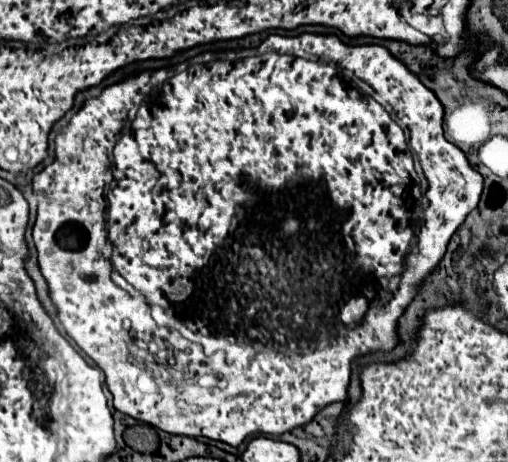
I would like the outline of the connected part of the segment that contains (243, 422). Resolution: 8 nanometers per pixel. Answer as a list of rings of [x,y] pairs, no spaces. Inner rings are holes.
[[[306,32],[306,34],[300,34],[300,36],[304,36],[304,38],[308,38],[308,40],[316,40],[316,56],[314,56],[314,54],[306,54],[306,52],[304,52],[304,42],[308,42],[308,40],[296,40],[296,36],[292,36],[292,40],[284,40],[284,36],[280,36],[280,34],[270,34],[270,36],[268,36],[268,38],[266,38],[266,40],[264,40],[264,42],[262,42],[262,44],[260,44],[260,46],[258,46],[258,48],[256,48],[256,52],[264,52],[264,50],[274,50],[274,52],[264,52],[264,54],[258,54],[258,56],[248,56],[248,58],[244,58],[244,60],[236,60],[236,62],[232,62],[232,60],[231,60],[231,53],[232,53],[232,51],[226,51],[226,52],[219,52],[219,53],[221,53],[221,54],[219,54],[219,56],[218,56],[218,57],[217,57],[217,58],[208,58],[208,56],[206,56],[206,52],[204,52],[204,54],[198,54],[198,56],[200,56],[200,58],[192,58],[192,60],[188,60],[188,61],[185,61],[185,62],[182,62],[182,63],[179,63],[179,64],[177,64],[177,65],[176,65],[176,66],[174,66],[174,67],[171,67],[171,68],[161,68],[161,69],[158,69],[158,70],[143,70],[143,71],[141,71],[141,72],[138,72],[138,74],[133,74],[133,75],[128,75],[128,76],[125,76],[125,77],[124,77],[124,78],[123,78],[123,79],[122,79],[122,81],[121,81],[121,82],[118,82],[118,83],[116,83],[116,84],[113,84],[113,85],[110,85],[110,86],[107,86],[107,87],[106,87],[106,88],[105,88],[105,89],[104,89],[104,90],[103,90],[103,91],[102,91],[102,93],[101,93],[101,94],[100,94],[100,96],[96,96],[96,98],[86,98],[86,100],[84,100],[84,102],[82,102],[82,108],[80,108],[80,110],[78,110],[78,112],[76,112],[76,114],[74,114],[74,116],[72,116],[72,120],[70,120],[70,122],[68,122],[68,124],[66,124],[66,126],[64,126],[64,128],[62,128],[62,130],[60,130],[60,134],[62,134],[62,132],[64,132],[64,134],[66,134],[66,132],[68,132],[68,136],[66,136],[66,138],[64,138],[64,136],[62,136],[62,142],[56,142],[56,140],[54,140],[54,144],[56,144],[56,148],[62,148],[62,150],[56,150],[56,148],[54,148],[54,154],[56,154],[56,152],[58,152],[58,156],[54,156],[54,162],[52,162],[52,166],[54,166],[54,168],[52,168],[52,166],[50,166],[50,164],[48,164],[48,166],[46,166],[46,168],[44,168],[44,170],[42,170],[42,172],[40,172],[40,182],[42,182],[42,178],[44,178],[44,176],[48,176],[48,180],[50,180],[50,176],[56,176],[56,178],[54,178],[54,180],[56,180],[56,184],[50,184],[50,186],[52,186],[52,190],[48,190],[48,192],[46,192],[46,190],[42,190],[42,192],[44,192],[44,194],[42,194],[42,196],[40,196],[40,188],[36,188],[36,196],[38,196],[38,214],[36,214],[36,222],[34,222],[34,228],[32,228],[32,240],[34,240],[34,246],[36,246],[36,252],[38,252],[38,266],[40,266],[40,272],[42,272],[42,276],[44,276],[44,280],[46,280],[46,284],[48,284],[48,292],[50,292],[50,298],[52,298],[52,304],[54,304],[54,308],[56,308],[56,314],[58,314],[58,320],[60,320],[60,322],[62,322],[62,326],[64,326],[64,328],[66,328],[66,332],[68,332],[68,336],[70,336],[70,338],[72,338],[72,340],[74,340],[74,342],[76,342],[76,344],[78,344],[78,346],[80,346],[80,348],[82,348],[82,350],[84,350],[84,352],[86,352],[86,354],[88,354],[88,356],[90,356],[90,358],[92,358],[92,360],[94,360],[94,362],[96,362],[96,364],[98,364],[98,366],[100,366],[100,368],[102,368],[102,370],[104,370],[104,374],[106,374],[106,386],[108,386],[108,390],[110,390],[110,392],[112,392],[112,396],[114,396],[114,408],[116,408],[116,410],[118,410],[118,412],[122,412],[122,414],[126,414],[126,416],[132,416],[132,418],[134,418],[134,420],[140,420],[140,422],[146,422],[146,424],[150,424],[150,426],[154,426],[154,428],[160,428],[160,430],[164,430],[164,432],[168,432],[168,434],[180,434],[180,436],[192,436],[192,438],[196,438],[196,436],[208,436],[208,438],[214,438],[214,440],[222,440],[222,442],[226,442],[226,444],[230,444],[230,446],[240,446],[240,444],[242,444],[242,442],[244,442],[244,438],[246,438],[246,436],[252,436],[252,434],[266,434],[266,436],[280,436],[280,434],[284,434],[284,432],[290,432],[290,430],[294,430],[294,428],[298,428],[298,426],[304,426],[304,424],[308,424],[308,422],[312,422],[312,420],[314,420],[314,416],[316,416],[316,414],[318,414],[318,412],[320,412],[320,410],[322,410],[322,408],[326,408],[326,406],[330,406],[330,404],[334,404],[334,402],[344,402],[344,400],[346,400],[346,398],[348,398],[348,386],[350,386],[350,374],[352,374],[352,362],[354,362],[354,360],[356,360],[356,358],[360,358],[360,356],[366,356],[366,354],[372,354],[372,352],[390,352],[390,350],[394,350],[394,348],[396,348],[396,346],[398,346],[398,342],[400,342],[400,336],[398,336],[398,320],[400,320],[400,316],[402,316],[402,312],[404,312],[404,310],[406,310],[406,306],[408,306],[408,304],[410,304],[410,302],[412,302],[412,300],[414,300],[414,298],[416,298],[416,292],[418,292],[418,290],[420,290],[420,284],[424,284],[424,280],[426,280],[426,278],[428,278],[428,272],[432,272],[432,268],[436,268],[436,264],[438,264],[438,262],[440,262],[440,260],[442,260],[442,256],[444,256],[444,252],[446,252],[446,246],[448,246],[448,242],[450,242],[450,238],[452,238],[452,234],[454,234],[454,232],[456,232],[456,230],[458,230],[458,228],[460,228],[460,224],[462,224],[462,222],[464,222],[464,220],[466,220],[466,216],[468,216],[468,214],[470,214],[470,212],[472,212],[472,210],[474,210],[474,208],[476,208],[476,206],[478,206],[478,202],[480,202],[480,196],[482,196],[482,186],[484,186],[484,184],[482,184],[482,174],[480,174],[480,172],[476,172],[476,170],[474,170],[474,168],[472,168],[472,166],[470,166],[470,162],[468,162],[468,160],[466,160],[466,154],[464,154],[464,152],[462,152],[462,150],[460,150],[460,148],[458,148],[458,146],[456,146],[456,144],[452,144],[452,142],[448,142],[448,140],[446,140],[446,136],[444,136],[444,128],[442,128],[442,122],[444,122],[444,106],[440,106],[440,102],[438,102],[438,98],[436,98],[436,94],[434,94],[434,92],[432,92],[432,90],[430,90],[430,88],[426,88],[426,86],[424,86],[424,84],[422,84],[422,82],[420,82],[420,78],[418,78],[418,76],[416,76],[416,74],[414,74],[414,72],[410,72],[410,70],[408,70],[408,68],[406,68],[406,64],[400,64],[400,60],[396,60],[396,58],[394,58],[394,56],[392,56],[392,54],[390,54],[390,52],[388,52],[388,48],[384,48],[384,46],[378,46],[378,44],[358,44],[358,46],[350,46],[350,44],[344,44],[344,42],[342,42],[342,40],[340,40],[340,38],[338,38],[338,36],[336,36],[336,34],[308,34],[308,32]],[[322,60],[332,60],[332,62],[334,62],[334,64],[336,64],[336,66],[340,66],[340,70],[348,70],[348,72],[352,72],[352,74],[354,74],[354,80],[356,80],[356,84],[352,84],[352,82],[346,82],[346,78],[344,78],[344,76],[342,76],[342,74],[340,74],[340,70],[338,70],[338,68],[334,68],[334,66],[332,66],[332,64],[326,64],[326,62],[322,62]],[[356,76],[358,76],[358,78],[362,78],[362,80],[366,80],[366,82],[368,82],[368,84],[370,84],[370,86],[372,86],[372,88],[374,88],[374,90],[376,90],[376,92],[378,92],[378,94],[380,94],[380,96],[382,96],[382,98],[384,98],[384,100],[386,100],[386,104],[390,104],[390,106],[392,106],[392,110],[394,110],[394,114],[396,114],[396,122],[398,122],[398,124],[400,124],[400,126],[402,126],[402,128],[406,128],[406,130],[410,130],[410,140],[408,140],[408,142],[406,142],[406,136],[404,136],[404,130],[402,130],[402,128],[400,128],[400,126],[398,126],[398,124],[396,124],[396,122],[394,122],[394,118],[392,118],[392,114],[390,114],[390,112],[388,112],[388,110],[386,110],[386,108],[384,108],[384,106],[382,106],[382,104],[380,104],[380,102],[376,102],[376,100],[374,100],[374,96],[372,96],[372,92],[366,92],[366,90],[364,90],[364,88],[366,88],[366,86],[364,86],[364,84],[362,84],[362,82],[360,82],[360,80],[358,80],[358,78],[356,78]],[[408,144],[410,144],[410,150],[412,150],[412,152],[414,152],[414,154],[416,154],[416,156],[418,156],[418,160],[420,160],[420,164],[422,164],[422,170],[424,170],[424,176],[426,176],[426,178],[428,178],[428,188],[426,188],[426,196],[428,196],[428,208],[426,208],[426,216],[424,216],[424,224],[422,224],[422,226],[420,226],[420,228],[418,228],[418,246],[416,246],[416,250],[412,250],[412,252],[410,252],[410,248],[412,248],[412,242],[414,242],[414,220],[416,220],[416,216],[414,216],[414,214],[416,214],[416,212],[418,212],[418,210],[420,210],[420,200],[422,200],[422,188],[420,188],[420,178],[418,178],[418,174],[416,174],[416,168],[414,168],[414,160],[412,160],[412,152],[408,152]],[[112,176],[114,176],[114,188],[112,188],[112,190],[110,190],[110,192],[108,192],[108,194],[106,194],[106,200],[108,200],[108,238],[110,238],[110,242],[112,242],[112,258],[110,258],[110,244],[108,244],[108,238],[106,238],[106,200],[104,200],[104,188],[106,188],[106,186],[108,186],[108,182],[112,182]],[[110,262],[112,262],[112,264],[114,264],[114,268],[116,268],[116,270],[118,270],[118,272],[120,272],[120,274],[122,274],[122,276],[124,276],[124,278],[126,278],[126,280],[128,280],[128,282],[130,282],[130,284],[132,284],[132,286],[134,286],[134,288],[136,288],[136,290],[138,290],[138,292],[140,292],[140,294],[142,294],[142,296],[146,296],[146,298],[148,298],[148,300],[154,300],[154,306],[160,306],[160,308],[164,308],[164,312],[166,312],[166,314],[168,314],[168,316],[176,316],[176,318],[180,318],[180,320],[182,320],[182,322],[184,322],[184,324],[186,324],[186,328],[190,328],[190,330],[192,330],[192,332],[198,332],[198,334],[202,334],[202,336],[201,336],[201,337],[202,337],[202,341],[201,341],[201,342],[202,342],[202,346],[203,346],[203,350],[204,350],[204,353],[205,353],[205,354],[206,354],[206,355],[207,355],[207,356],[211,356],[211,355],[213,355],[213,354],[214,354],[214,353],[216,353],[216,352],[217,352],[217,351],[220,351],[220,350],[222,350],[222,351],[224,351],[224,352],[225,352],[225,353],[226,353],[226,360],[224,360],[224,356],[222,356],[222,354],[216,354],[216,356],[214,356],[214,358],[208,358],[208,362],[206,362],[206,360],[204,360],[204,358],[202,358],[202,356],[200,356],[200,364],[208,364],[208,366],[210,366],[210,370],[208,370],[208,372],[212,372],[212,374],[214,374],[214,376],[220,376],[220,384],[218,384],[218,386],[208,386],[208,388],[206,388],[206,386],[200,386],[200,384],[198,384],[198,382],[194,382],[194,378],[190,378],[190,380],[188,380],[188,378],[186,378],[186,380],[182,380],[182,382],[180,382],[180,380],[178,380],[178,378],[176,378],[176,376],[172,376],[172,374],[170,374],[170,372],[168,372],[168,366],[158,366],[158,364],[156,364],[156,362],[148,362],[148,360],[152,360],[152,358],[150,358],[150,356],[152,356],[152,354],[150,354],[150,352],[148,352],[148,350],[142,350],[142,348],[138,348],[138,346],[136,346],[136,344],[134,344],[134,338],[132,338],[132,336],[130,336],[130,332],[128,332],[128,330],[124,330],[124,320],[128,320],[128,318],[130,318],[130,312],[132,312],[132,308],[134,308],[134,304],[136,304],[136,300],[134,300],[134,298],[132,298],[132,296],[128,296],[128,292],[124,292],[124,290],[122,290],[122,288],[118,288],[118,286],[116,286],[116,284],[114,284],[114,282],[112,282],[112,280],[110,280],[110,274],[112,274],[112,264],[110,264]],[[348,272],[350,272],[350,274],[352,274],[352,276],[356,276],[356,278],[354,278],[354,280],[352,280],[352,282],[350,282],[350,278],[348,278]]]

